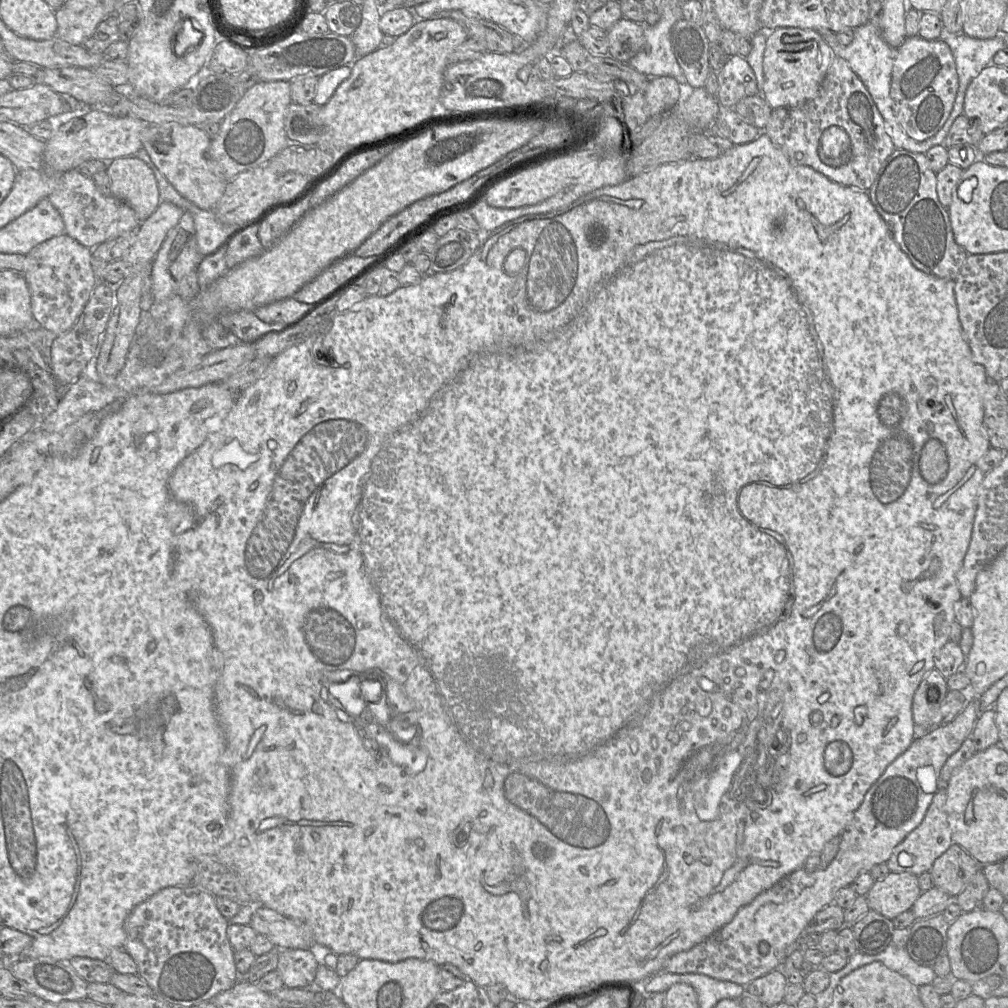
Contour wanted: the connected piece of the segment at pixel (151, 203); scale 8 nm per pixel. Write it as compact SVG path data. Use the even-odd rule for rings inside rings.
M136 156L102 161L108 167L111 194L131 206L141 222L148 219L160 203L150 167Z

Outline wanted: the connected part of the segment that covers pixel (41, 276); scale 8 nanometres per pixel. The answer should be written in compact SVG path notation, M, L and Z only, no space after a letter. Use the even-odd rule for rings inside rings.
M63 233L34 247L25 255L22 272L31 293L34 323L58 335L77 321L98 283L91 265L92 249Z

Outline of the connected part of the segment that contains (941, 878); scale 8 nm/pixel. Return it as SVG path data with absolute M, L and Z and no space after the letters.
M952 843L933 863L930 870L933 887L957 897L983 866L961 846Z

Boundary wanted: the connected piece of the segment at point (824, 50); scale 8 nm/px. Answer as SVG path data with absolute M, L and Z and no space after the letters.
M777 28L767 32L763 69L765 82L761 94L772 109L797 107L813 99L833 60L832 49L819 31L802 28Z

